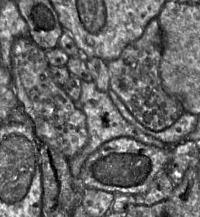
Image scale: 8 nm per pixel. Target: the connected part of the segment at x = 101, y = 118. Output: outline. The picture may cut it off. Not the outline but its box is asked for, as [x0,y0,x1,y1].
[68,81,167,191]

